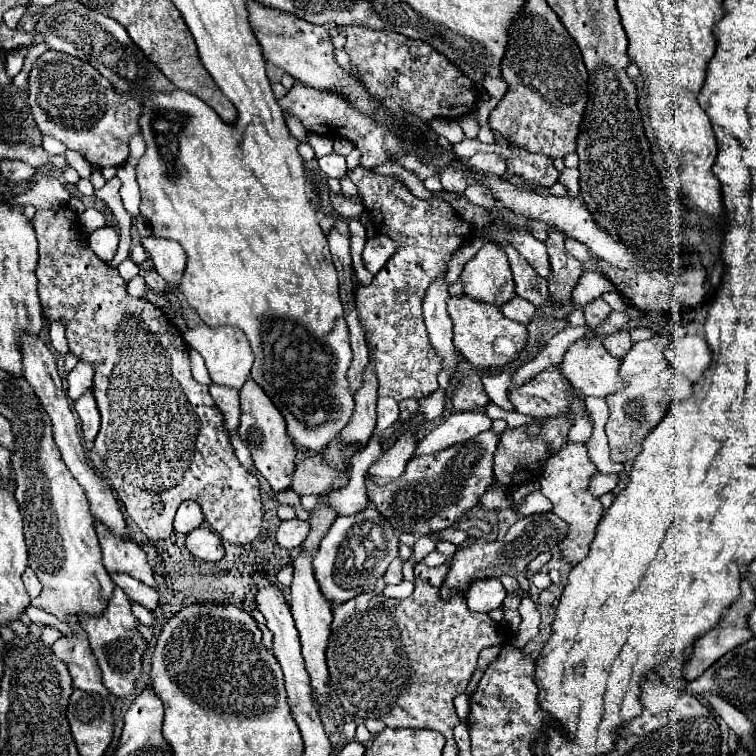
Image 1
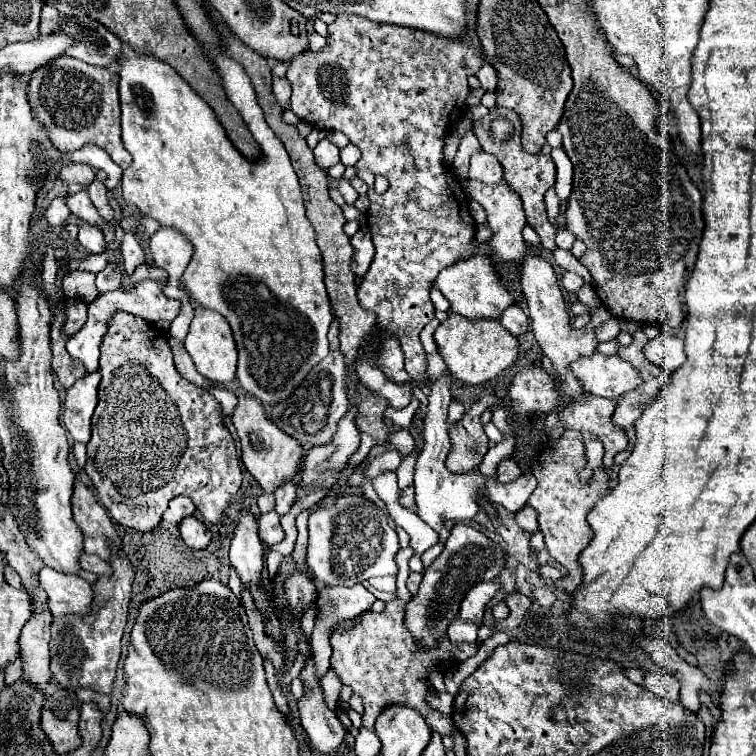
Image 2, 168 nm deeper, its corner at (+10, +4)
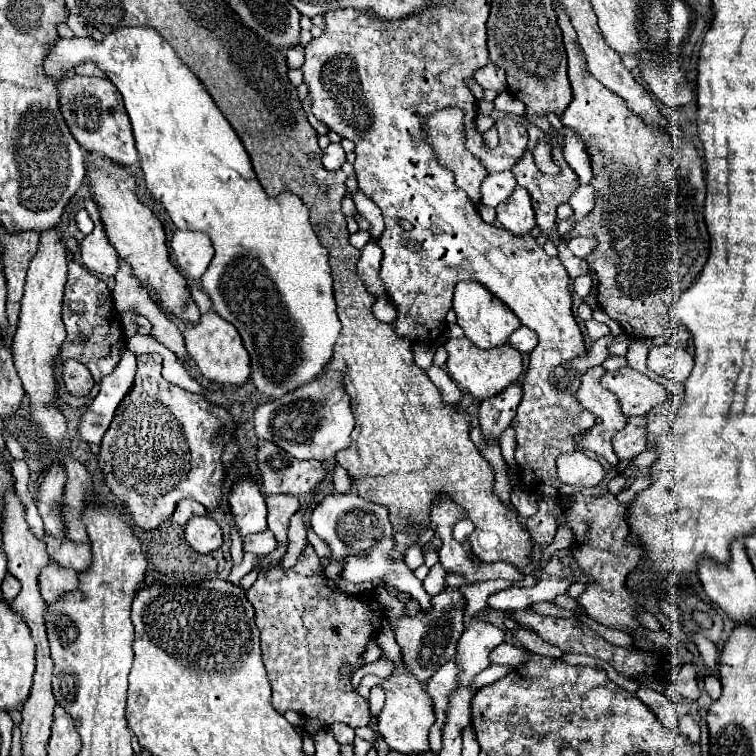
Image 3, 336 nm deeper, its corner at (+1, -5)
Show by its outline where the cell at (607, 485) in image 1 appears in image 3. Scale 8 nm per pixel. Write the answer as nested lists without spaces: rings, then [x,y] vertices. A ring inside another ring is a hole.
[[[629,417],[627,425],[613,435],[613,449],[621,461],[631,461],[647,449],[645,417]]]

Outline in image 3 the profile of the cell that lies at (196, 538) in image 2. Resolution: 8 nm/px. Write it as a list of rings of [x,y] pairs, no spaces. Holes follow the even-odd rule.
[[[193,517],[185,525],[185,539],[197,553],[211,553],[223,543],[221,529],[211,517]]]

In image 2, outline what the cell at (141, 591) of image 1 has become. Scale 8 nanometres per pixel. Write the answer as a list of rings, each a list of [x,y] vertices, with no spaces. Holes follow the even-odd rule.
[[[82,552],[78,562],[80,562],[80,568],[90,570],[90,572],[94,572],[94,574],[112,574],[110,564],[104,562],[104,560],[102,560],[100,556],[96,556],[96,554],[86,554],[86,552]]]

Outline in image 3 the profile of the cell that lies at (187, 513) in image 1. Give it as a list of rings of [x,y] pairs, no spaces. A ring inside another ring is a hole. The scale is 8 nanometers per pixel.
[[[183,499],[183,501],[177,503],[177,509],[175,509],[171,519],[179,525],[187,525],[187,521],[191,517],[197,517],[197,515],[207,515],[207,509],[201,503],[193,501],[193,499]]]

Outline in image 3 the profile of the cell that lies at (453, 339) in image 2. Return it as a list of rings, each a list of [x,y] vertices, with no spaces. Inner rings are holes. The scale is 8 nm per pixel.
[[[459,337],[459,339],[447,339],[445,341],[445,349],[449,353],[445,369],[451,375],[451,379],[455,383],[459,383],[463,389],[467,389],[475,401],[483,401],[487,397],[497,395],[499,391],[503,391],[505,387],[509,387],[511,383],[515,383],[519,379],[519,375],[523,373],[523,355],[513,349],[511,345],[505,347],[493,347],[489,351],[479,349],[477,345],[473,345],[467,337]]]

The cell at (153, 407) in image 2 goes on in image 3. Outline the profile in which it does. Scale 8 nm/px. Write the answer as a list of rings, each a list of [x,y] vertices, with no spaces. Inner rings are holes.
[[[137,355],[135,383],[117,407],[117,415],[103,435],[97,465],[115,503],[141,529],[165,523],[181,499],[195,499],[207,511],[221,505],[229,471],[221,461],[225,445],[233,439],[233,417],[201,395],[193,395],[161,377],[159,355]]]

